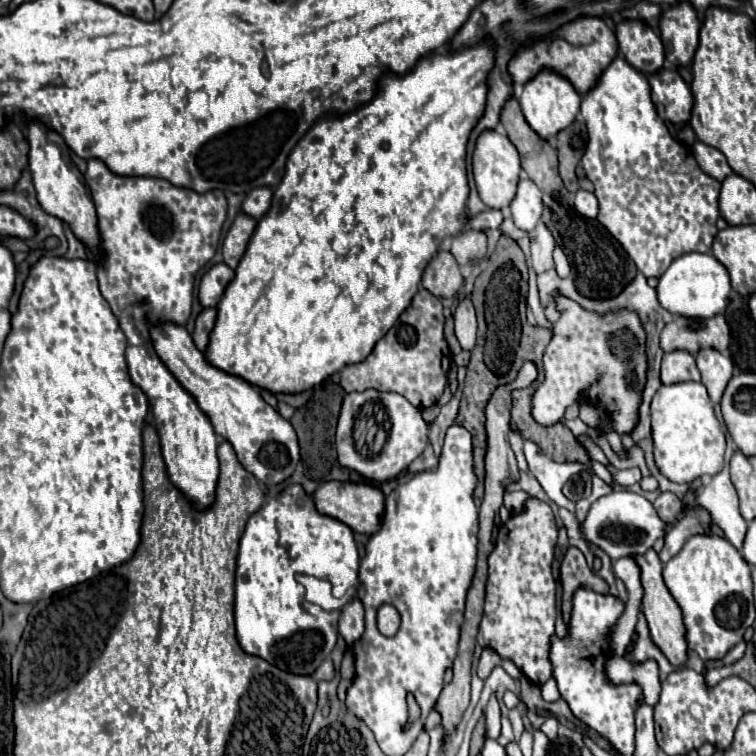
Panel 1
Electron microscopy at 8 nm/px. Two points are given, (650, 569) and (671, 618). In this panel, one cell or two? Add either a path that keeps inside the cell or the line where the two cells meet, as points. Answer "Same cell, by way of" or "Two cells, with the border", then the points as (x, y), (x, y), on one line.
Same cell, by way of (658, 584)

